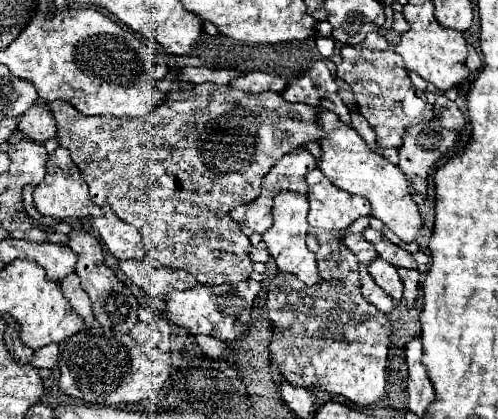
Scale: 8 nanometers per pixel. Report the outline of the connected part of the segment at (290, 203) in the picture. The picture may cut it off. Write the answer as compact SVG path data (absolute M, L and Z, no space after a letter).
M290 190L278 192L274 196L274 206L272 206L274 224L262 238L268 246L270 256L274 256L274 260L282 272L292 272L298 276L298 280L312 286L320 280L320 276L318 276L318 266L316 266L316 254L306 246L306 232L308 232L306 214L308 214L308 198L306 196L294 194Z

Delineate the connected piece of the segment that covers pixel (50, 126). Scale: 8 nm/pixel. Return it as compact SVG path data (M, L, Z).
M36 102L24 116L18 118L18 128L22 130L24 138L30 138L40 144L50 138L56 138L56 122L50 110L42 106L42 102Z

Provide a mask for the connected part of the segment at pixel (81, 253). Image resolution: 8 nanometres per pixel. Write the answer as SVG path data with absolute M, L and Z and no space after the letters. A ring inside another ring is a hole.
M72 230L68 246L78 254L76 274L78 274L80 282L82 282L84 292L92 300L92 310L94 310L94 316L96 316L98 324L104 326L104 328L110 328L114 332L130 332L134 328L134 322L138 322L138 314L136 314L138 312L138 302L136 302L134 294L104 264L100 242L92 234L88 234L88 232Z

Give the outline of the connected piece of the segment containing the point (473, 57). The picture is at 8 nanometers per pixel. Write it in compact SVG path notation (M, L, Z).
M468 46L468 60L466 60L466 68L470 70L470 74L476 74L480 68L482 68L482 58L478 56L478 52Z

